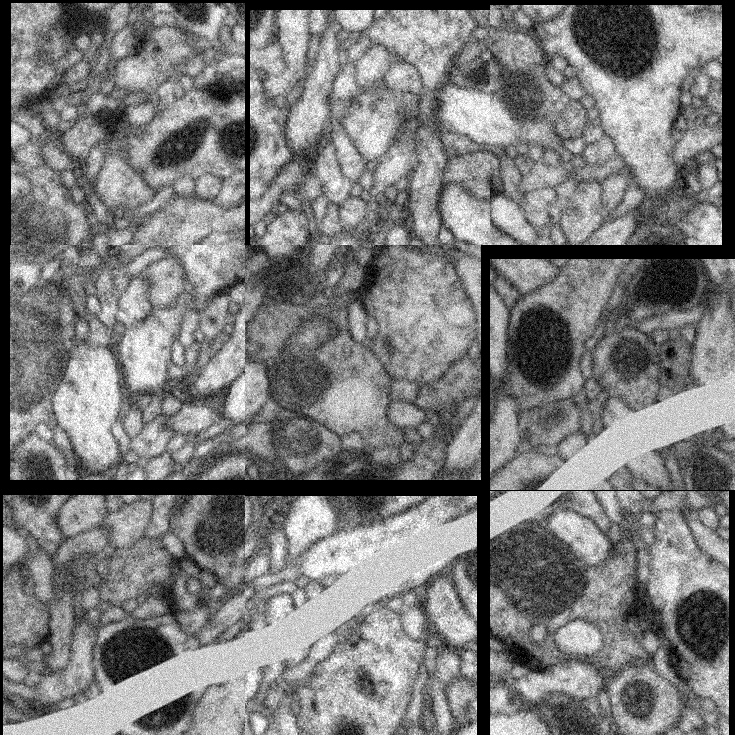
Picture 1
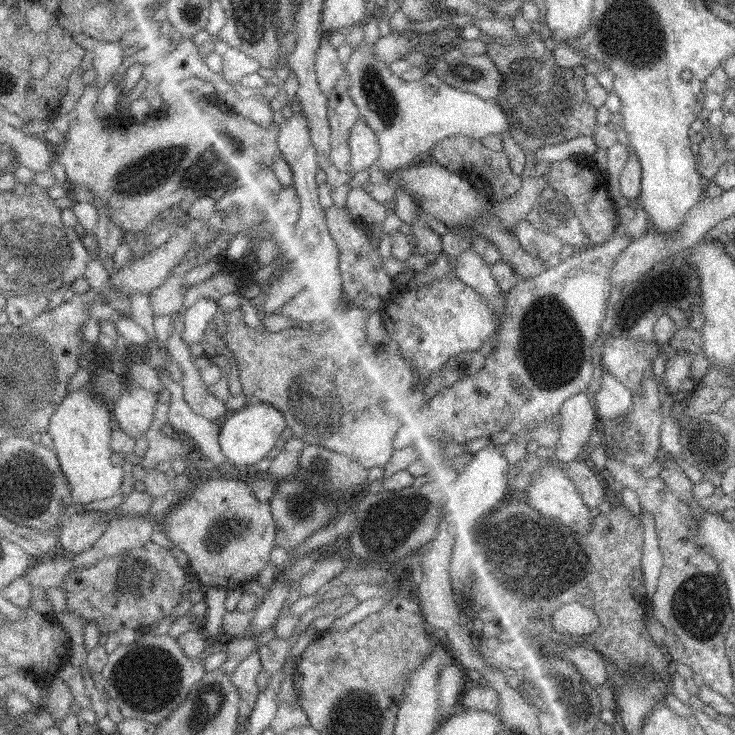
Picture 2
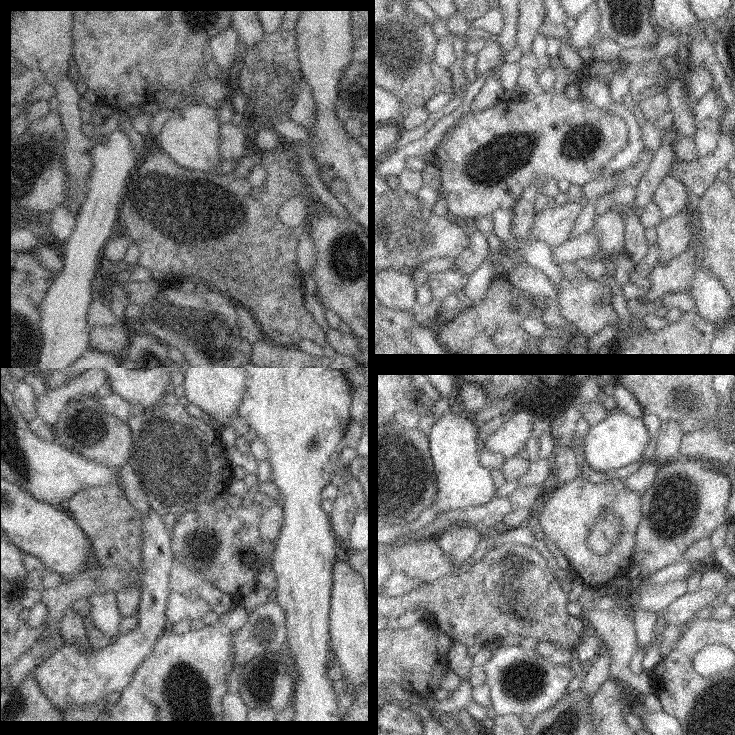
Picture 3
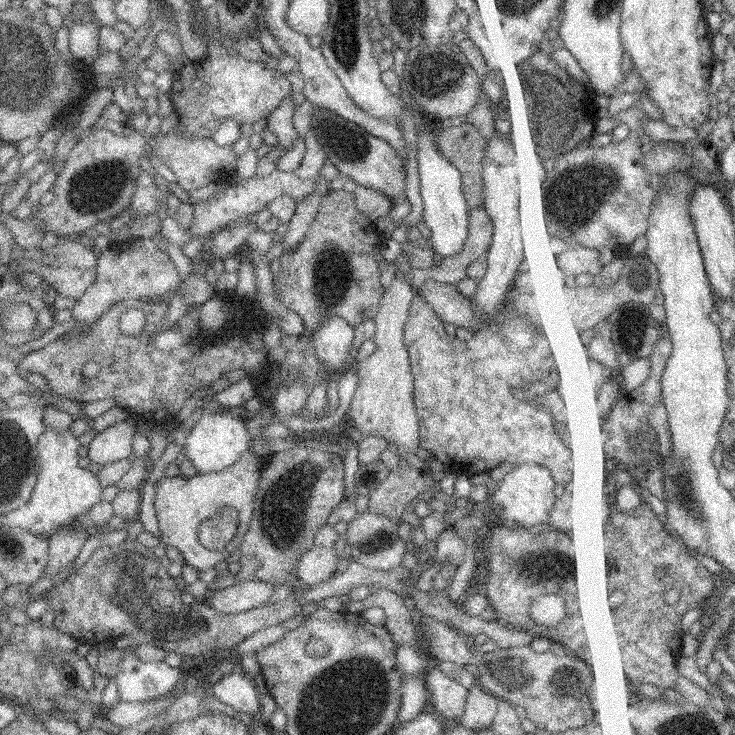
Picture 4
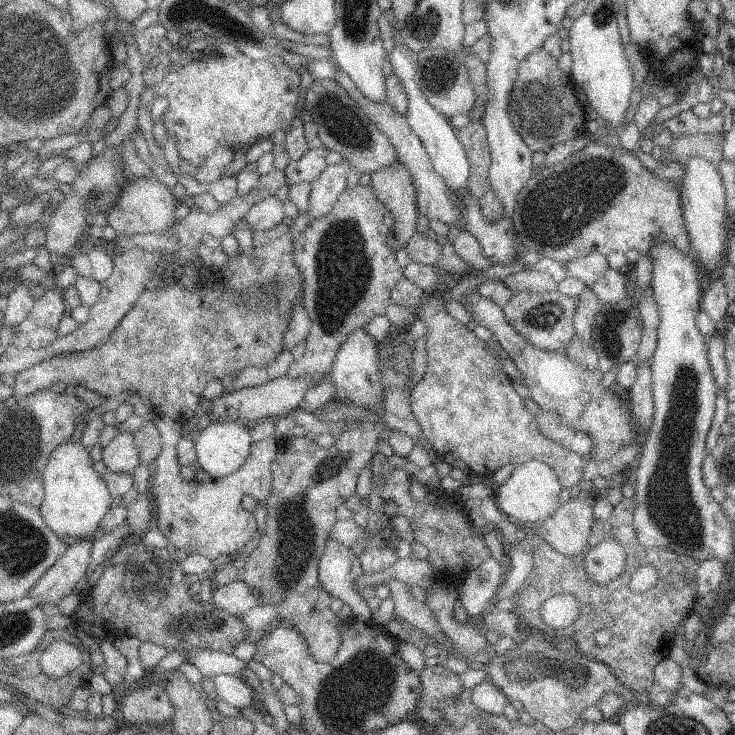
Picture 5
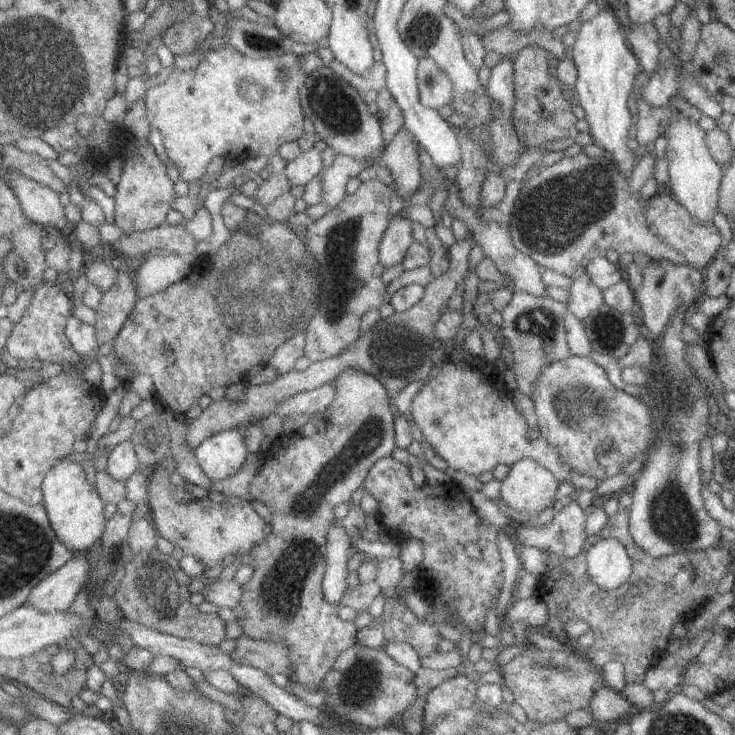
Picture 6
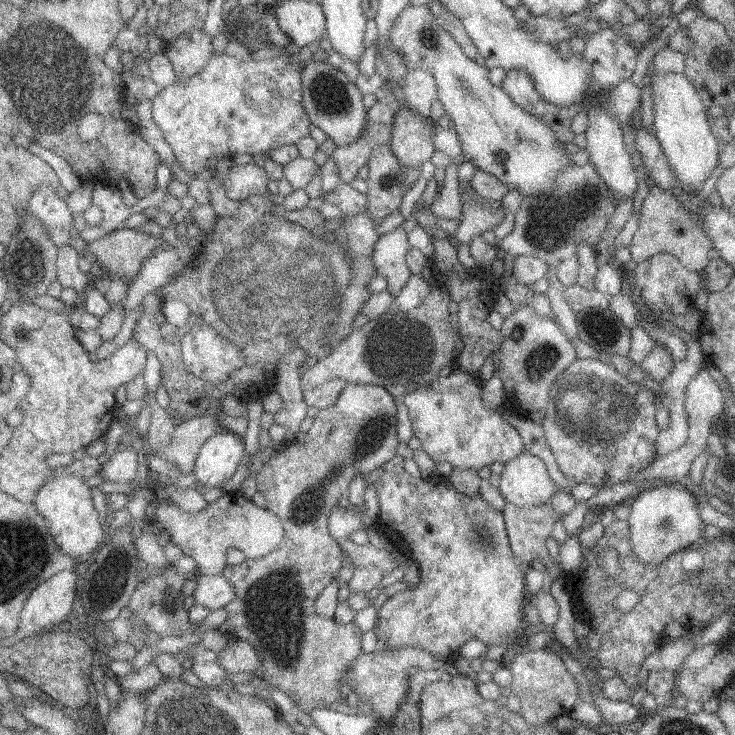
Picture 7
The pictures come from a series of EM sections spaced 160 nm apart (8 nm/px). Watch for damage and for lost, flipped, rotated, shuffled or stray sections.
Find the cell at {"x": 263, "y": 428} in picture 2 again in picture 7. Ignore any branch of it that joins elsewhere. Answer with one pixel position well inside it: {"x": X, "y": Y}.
{"x": 220, "y": 458}

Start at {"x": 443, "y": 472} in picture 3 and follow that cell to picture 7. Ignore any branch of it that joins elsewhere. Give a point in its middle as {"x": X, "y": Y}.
{"x": 68, "y": 502}

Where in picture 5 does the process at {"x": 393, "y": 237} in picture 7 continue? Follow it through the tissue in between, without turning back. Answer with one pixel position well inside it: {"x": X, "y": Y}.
{"x": 395, "y": 187}

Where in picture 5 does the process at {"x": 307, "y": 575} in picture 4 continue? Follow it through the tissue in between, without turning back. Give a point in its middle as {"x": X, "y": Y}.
{"x": 335, "y": 567}

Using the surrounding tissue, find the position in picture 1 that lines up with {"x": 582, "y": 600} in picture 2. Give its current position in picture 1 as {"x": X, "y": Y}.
{"x": 586, "y": 620}

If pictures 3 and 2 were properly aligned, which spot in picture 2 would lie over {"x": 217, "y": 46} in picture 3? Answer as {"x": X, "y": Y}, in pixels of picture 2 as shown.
{"x": 571, "y": 397}

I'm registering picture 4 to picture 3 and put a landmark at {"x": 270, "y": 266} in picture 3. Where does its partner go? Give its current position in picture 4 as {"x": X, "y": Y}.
{"x": 641, "y": 621}

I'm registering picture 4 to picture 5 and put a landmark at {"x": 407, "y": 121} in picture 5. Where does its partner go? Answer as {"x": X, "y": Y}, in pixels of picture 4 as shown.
{"x": 395, "y": 123}

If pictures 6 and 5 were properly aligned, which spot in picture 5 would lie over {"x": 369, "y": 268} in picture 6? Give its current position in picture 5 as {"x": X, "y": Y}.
{"x": 369, "y": 268}

